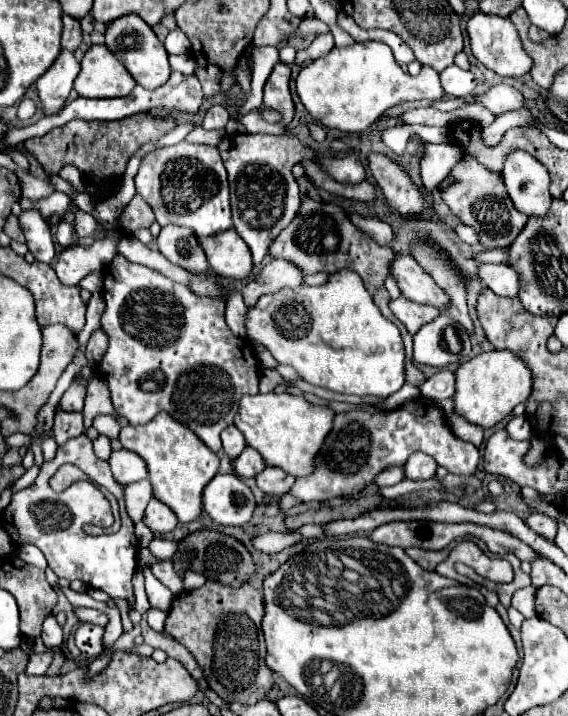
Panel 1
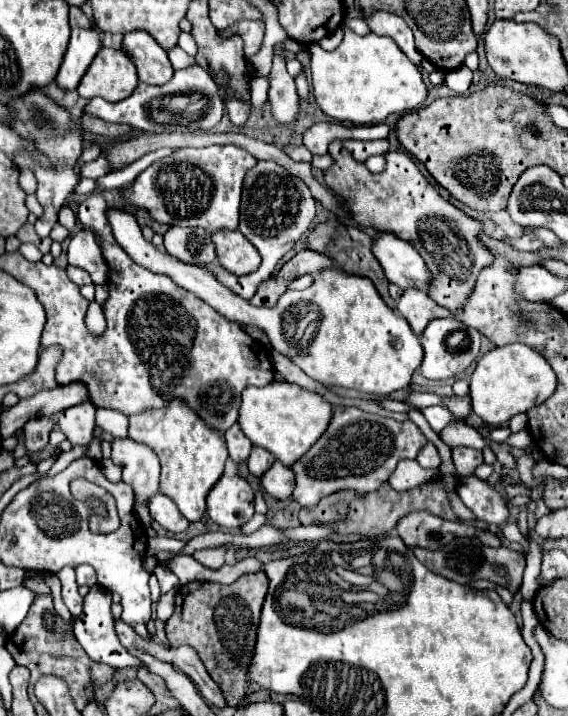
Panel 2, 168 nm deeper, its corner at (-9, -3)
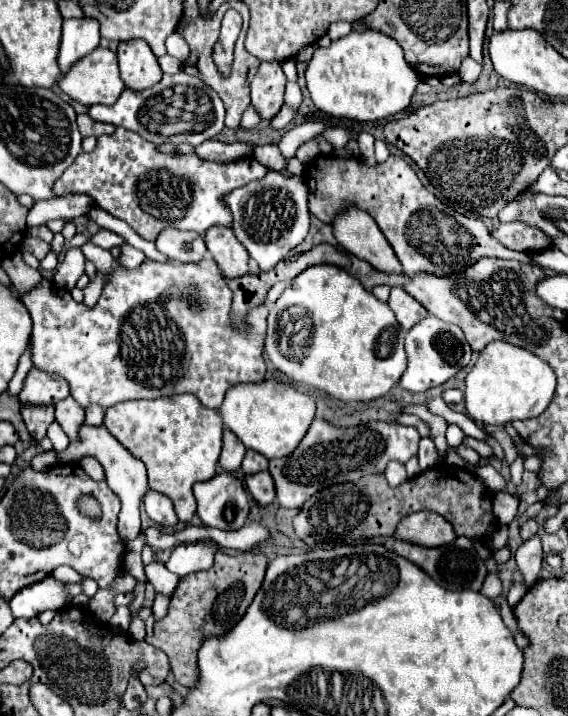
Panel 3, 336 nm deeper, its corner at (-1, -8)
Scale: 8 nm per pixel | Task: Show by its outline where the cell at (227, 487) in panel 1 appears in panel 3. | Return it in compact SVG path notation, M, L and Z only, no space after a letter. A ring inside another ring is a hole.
M221 472L207 482L193 486L197 516L205 526L219 530L239 530L249 516L249 494L241 480Z

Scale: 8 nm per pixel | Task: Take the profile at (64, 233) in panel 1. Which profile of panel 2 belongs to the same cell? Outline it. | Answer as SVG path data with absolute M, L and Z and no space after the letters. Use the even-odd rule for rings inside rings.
M85 229L77 231L69 241L69 263L87 269L95 285L107 283L109 267L101 257L101 249L95 243L93 235L87 233Z

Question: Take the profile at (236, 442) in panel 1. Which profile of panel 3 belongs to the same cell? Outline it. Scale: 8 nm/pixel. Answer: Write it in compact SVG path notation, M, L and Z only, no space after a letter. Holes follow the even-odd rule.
M227 428L223 430L223 450L221 450L221 456L219 456L219 464L227 470L227 472L233 472L233 470L239 470L241 468L241 460L245 456L245 446L243 442L233 434L229 432Z

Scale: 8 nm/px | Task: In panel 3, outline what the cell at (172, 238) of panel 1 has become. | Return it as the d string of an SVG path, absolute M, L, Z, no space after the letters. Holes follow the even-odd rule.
M175 228L163 230L161 236L155 240L155 246L161 254L177 262L199 262L207 252L201 234L183 232Z

